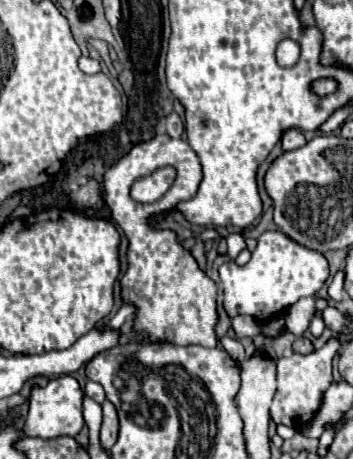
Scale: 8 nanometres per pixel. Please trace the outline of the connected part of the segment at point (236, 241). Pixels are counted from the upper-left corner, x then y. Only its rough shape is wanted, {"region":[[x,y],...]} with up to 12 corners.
{"region":[[230,233],[228,255],[236,259],[246,249],[244,237],[240,233]]}

